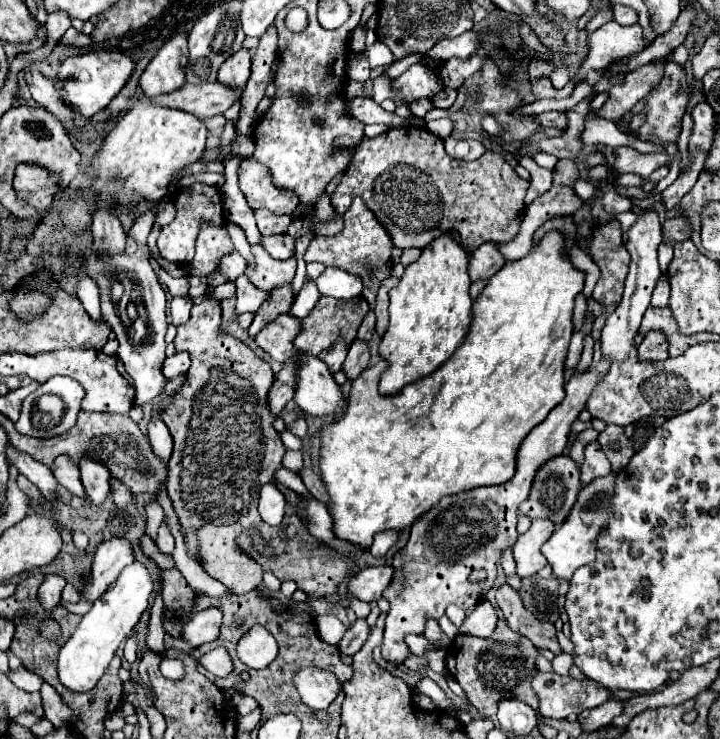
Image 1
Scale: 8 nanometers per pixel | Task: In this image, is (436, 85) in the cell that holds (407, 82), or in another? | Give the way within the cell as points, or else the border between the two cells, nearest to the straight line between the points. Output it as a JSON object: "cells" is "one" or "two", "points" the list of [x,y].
{"cells":"one","points":[[423,78]]}

